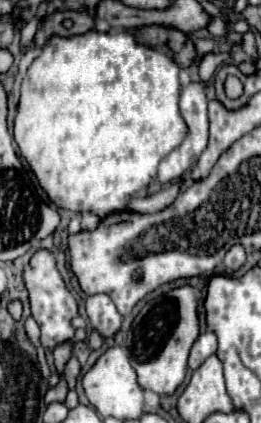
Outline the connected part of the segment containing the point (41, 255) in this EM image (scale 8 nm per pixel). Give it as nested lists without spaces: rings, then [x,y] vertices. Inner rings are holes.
[[[38,249],[28,265],[24,267],[24,285],[28,289],[28,297],[30,297],[30,309],[32,309],[32,317],[36,319],[36,323],[40,325],[42,337],[40,343],[44,349],[54,349],[60,343],[66,343],[74,337],[74,327],[72,327],[72,319],[78,317],[78,303],[72,297],[70,289],[66,287],[58,265],[56,265],[56,257],[52,251],[48,249]]]

